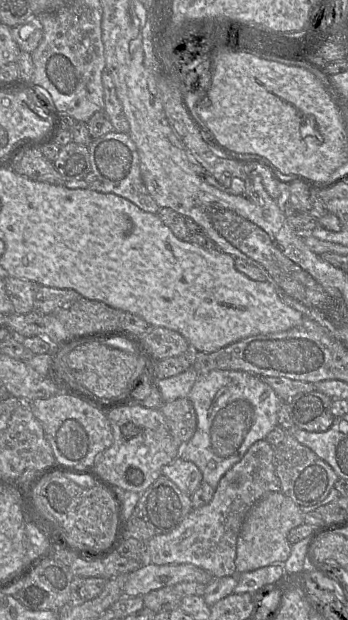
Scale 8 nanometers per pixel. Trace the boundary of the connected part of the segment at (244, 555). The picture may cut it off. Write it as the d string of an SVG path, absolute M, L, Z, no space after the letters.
M281 491L269 492L250 508L237 539L235 565L237 573L250 572L272 564L284 564L291 552L289 532L304 523L304 514L291 498Z

